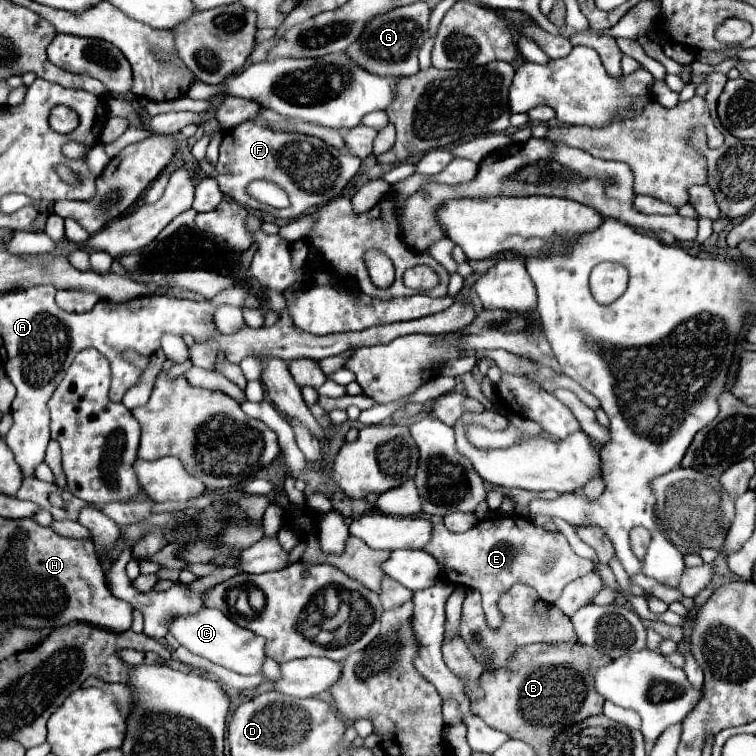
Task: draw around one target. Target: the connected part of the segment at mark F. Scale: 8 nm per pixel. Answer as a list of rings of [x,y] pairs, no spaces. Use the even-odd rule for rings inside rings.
[[[246,121],[222,137],[220,157],[210,173],[206,173],[200,165],[194,165],[194,179],[218,181],[218,187],[224,195],[232,197],[234,201],[238,201],[248,209],[258,209],[260,205],[256,199],[248,195],[246,191],[248,185],[256,179],[270,181],[286,191],[290,205],[286,209],[276,209],[266,205],[266,209],[258,209],[258,211],[266,211],[278,219],[298,219],[300,215],[316,209],[316,205],[322,207],[330,199],[338,197],[358,169],[360,169],[358,157],[350,153],[342,153],[336,147],[326,145],[318,137],[272,131],[256,121]]]

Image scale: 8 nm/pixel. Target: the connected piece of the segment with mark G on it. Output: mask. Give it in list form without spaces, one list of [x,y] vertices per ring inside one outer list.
[[[416,1],[410,5],[396,7],[388,13],[376,15],[368,25],[364,27],[358,41],[354,41],[346,55],[352,63],[366,69],[368,73],[380,75],[380,77],[406,77],[420,71],[418,65],[418,51],[428,37],[428,15],[430,9],[424,1]]]

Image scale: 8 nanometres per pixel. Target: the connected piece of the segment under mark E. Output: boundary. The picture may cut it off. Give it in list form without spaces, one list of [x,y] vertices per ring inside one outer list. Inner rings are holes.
[[[518,515],[492,517],[486,521],[478,521],[478,525],[470,527],[464,533],[452,533],[444,527],[444,523],[436,521],[432,525],[430,543],[422,551],[428,551],[430,555],[434,555],[440,567],[440,577],[444,581],[480,591],[482,607],[486,613],[490,613],[488,617],[490,627],[500,625],[500,613],[498,613],[496,601],[510,585],[514,583],[530,585],[536,589],[540,599],[554,603],[570,581],[584,577],[586,573],[592,571],[592,561],[578,557],[570,549],[562,533],[552,533],[542,527],[536,527],[528,519]],[[550,553],[556,555],[556,561],[552,569],[544,573],[542,565],[546,563],[546,557]]]

